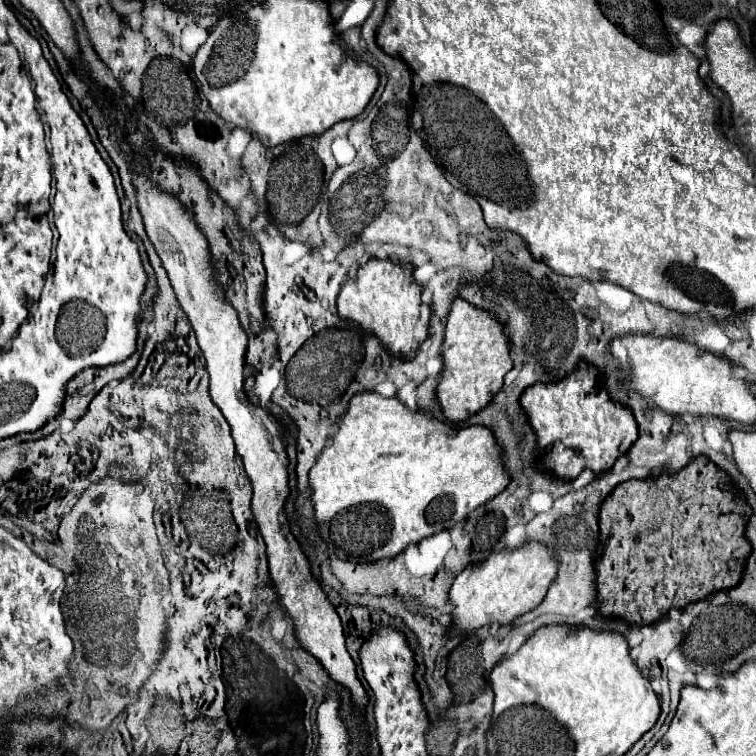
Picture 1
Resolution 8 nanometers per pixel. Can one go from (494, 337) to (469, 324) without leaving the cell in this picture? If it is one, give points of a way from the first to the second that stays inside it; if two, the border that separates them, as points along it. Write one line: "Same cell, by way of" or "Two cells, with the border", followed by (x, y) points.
Same cell, by way of (479, 333)

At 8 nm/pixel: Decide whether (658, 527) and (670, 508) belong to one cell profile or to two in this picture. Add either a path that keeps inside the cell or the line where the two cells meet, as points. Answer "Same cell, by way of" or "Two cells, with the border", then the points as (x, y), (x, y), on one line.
Same cell, by way of (659, 515)

